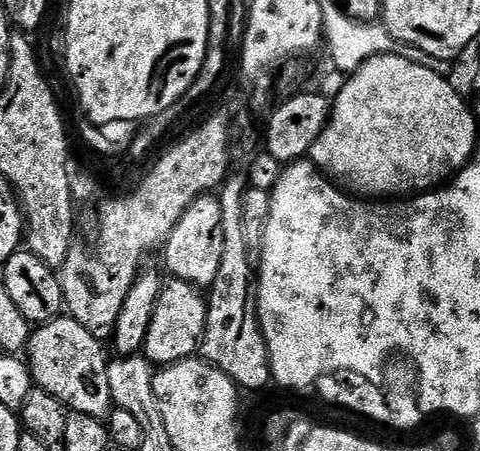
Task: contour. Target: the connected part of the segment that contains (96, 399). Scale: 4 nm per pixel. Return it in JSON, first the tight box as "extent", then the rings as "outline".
{"extent":[25,316,113,419],"outline":[[[60,316],[51,322],[36,325],[25,351],[25,361],[31,370],[32,383],[61,400],[68,411],[94,418],[106,419],[113,409],[109,392],[107,368],[109,357],[103,351],[104,343],[85,332],[77,320]]]}

